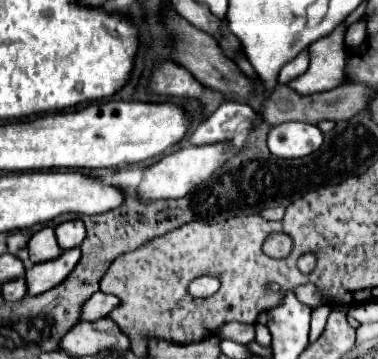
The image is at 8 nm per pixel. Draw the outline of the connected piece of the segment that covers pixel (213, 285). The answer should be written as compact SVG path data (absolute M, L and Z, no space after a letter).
M200 276L189 284L188 291L195 298L206 298L216 293L219 288L220 281L216 277Z

